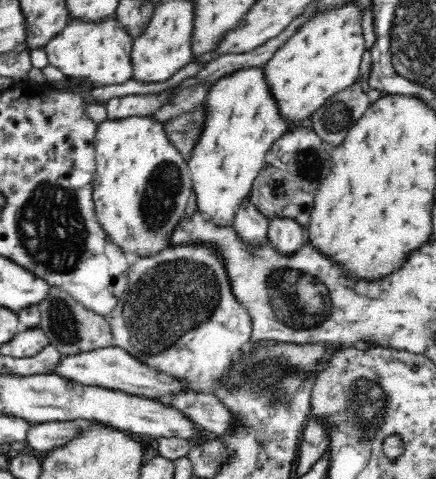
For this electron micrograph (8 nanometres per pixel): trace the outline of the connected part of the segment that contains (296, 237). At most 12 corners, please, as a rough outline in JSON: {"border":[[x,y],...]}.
{"border":[[294,217],[269,219],[267,238],[290,254],[307,240]]}

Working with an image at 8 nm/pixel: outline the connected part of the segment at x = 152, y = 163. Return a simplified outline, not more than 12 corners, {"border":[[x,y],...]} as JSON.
{"border":[[151,115],[94,133],[98,222],[129,258],[166,247],[193,188]]}

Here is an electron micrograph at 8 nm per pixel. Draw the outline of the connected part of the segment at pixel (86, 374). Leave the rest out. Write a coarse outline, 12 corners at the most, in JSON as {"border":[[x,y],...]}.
{"border":[[116,345],[62,355],[52,373],[168,403],[186,392]]}

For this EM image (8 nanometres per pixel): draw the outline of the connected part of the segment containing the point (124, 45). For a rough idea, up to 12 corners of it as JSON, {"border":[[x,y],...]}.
{"border":[[116,14],[71,18],[49,64],[94,86],[133,77],[134,36]]}

